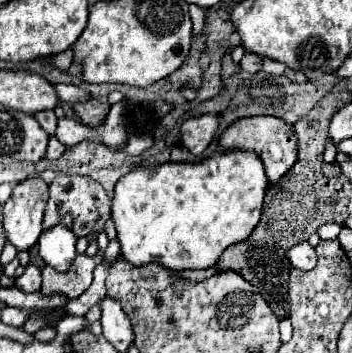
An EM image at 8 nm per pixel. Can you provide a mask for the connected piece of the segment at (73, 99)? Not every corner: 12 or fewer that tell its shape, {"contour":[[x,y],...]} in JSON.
{"contour":[[55,85],[61,103],[77,103],[89,97],[73,85]]}

